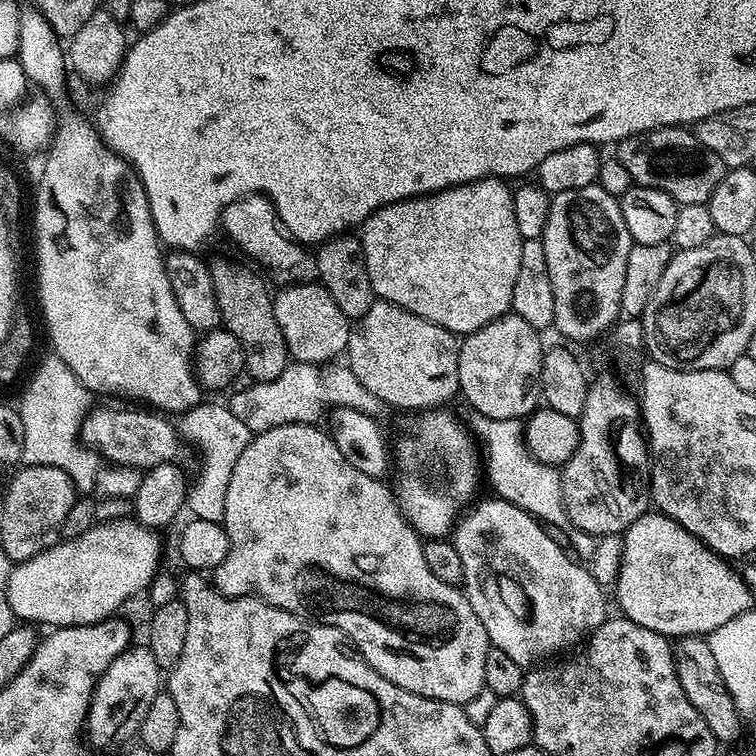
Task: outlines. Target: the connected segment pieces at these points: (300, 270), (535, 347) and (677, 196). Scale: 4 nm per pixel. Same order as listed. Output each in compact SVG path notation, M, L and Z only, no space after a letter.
M253 194L230 202L220 214L219 227L250 259L276 272L277 285L307 284L317 279L313 253L285 233L276 208L267 196Z
M515 314L499 316L494 322L482 326L478 330L467 333L460 340L458 354L459 395L468 399L473 413L491 420L523 421L532 415L542 404L544 391L544 354L546 344L540 341L541 333L530 322L518 318Z
M684 126L655 128L621 140L614 156L622 162L622 166L626 166L633 185L662 190L670 194L677 205L707 204L710 194L714 194L726 171L722 158L713 152L705 152L695 131Z

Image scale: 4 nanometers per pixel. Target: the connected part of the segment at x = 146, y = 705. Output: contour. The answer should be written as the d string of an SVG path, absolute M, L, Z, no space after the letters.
M130 646L98 678L88 707L86 740L93 749L116 748L135 737L140 723L150 708L150 702L162 692L162 670L154 662L154 654L146 646Z

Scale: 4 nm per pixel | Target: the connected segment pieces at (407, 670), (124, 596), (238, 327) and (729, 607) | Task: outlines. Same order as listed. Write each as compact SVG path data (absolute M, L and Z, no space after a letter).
M315 423L287 424L274 426L265 432L257 432L251 437L246 450L239 455L234 465L234 472L226 489L224 516L222 525L228 535L230 546L224 561L211 573L211 583L223 596L257 596L275 608L286 610L290 614L299 616L301 620L334 626L354 645L357 653L364 657L365 662L382 678L402 686L402 690L410 690L419 696L434 698L442 702L459 704L470 702L478 690L484 688L486 674L486 654L490 641L478 614L474 614L474 606L470 606L468 597L455 584L441 582L426 566L426 554L422 538L411 528L408 520L394 495L393 489L384 485L383 479L362 474L355 466L350 466L346 458L342 458L342 450L332 441L331 435L324 432Z
M134 518L97 522L78 538L61 539L34 557L13 563L12 573L6 582L6 602L13 617L33 626L48 624L52 628L97 624L99 620L115 617L119 613L116 611L127 600L134 599L139 592L147 593L152 580L161 571L160 536L159 531L140 524Z
M224 260L211 261L210 271L223 327L234 334L238 342L242 342L247 375L256 382L278 378L278 374L286 370L290 357L286 338L282 338L282 329L278 327L278 318L274 318L273 293L268 292L258 273L240 264L227 264Z
M649 510L622 533L620 572L616 575L614 585L616 600L620 603L619 611L630 622L638 622L638 626L646 626L646 630L654 630L669 638L706 638L718 630L718 626L726 626L730 618L738 618L738 614L753 611L754 608L754 593L748 588L741 573L728 564L731 563L725 557L716 555L674 518L659 510Z

